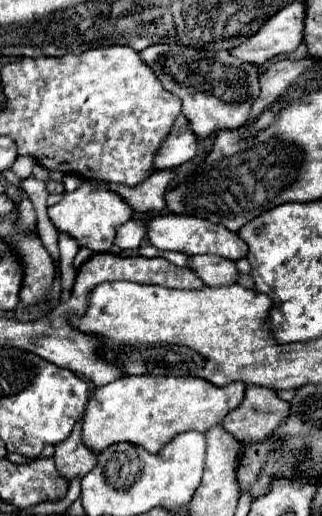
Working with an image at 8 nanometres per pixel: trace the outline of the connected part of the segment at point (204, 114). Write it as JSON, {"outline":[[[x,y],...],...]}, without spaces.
{"outline":[[[153,44],[139,52],[141,60],[161,80],[163,88],[181,98],[183,116],[199,138],[221,128],[239,128],[247,122],[251,104],[259,96],[259,72],[253,64],[233,58],[227,50],[195,50],[179,44]]]}

